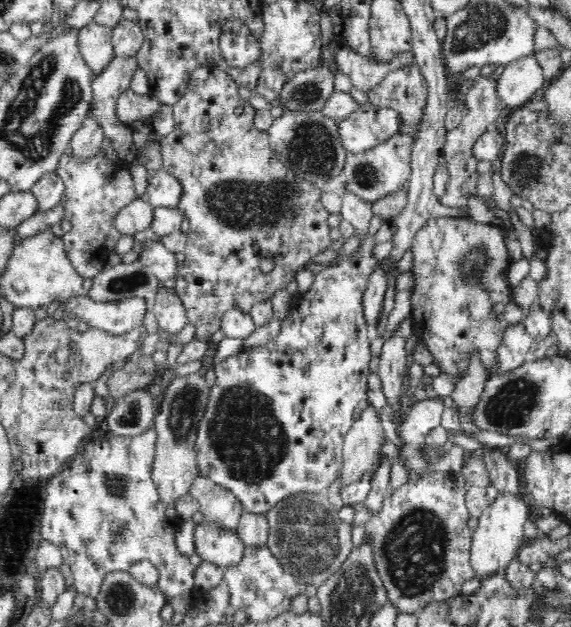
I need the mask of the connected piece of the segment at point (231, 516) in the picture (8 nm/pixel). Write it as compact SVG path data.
M198 475L190 485L189 494L206 521L235 531L244 509L232 491L217 485L208 477Z

